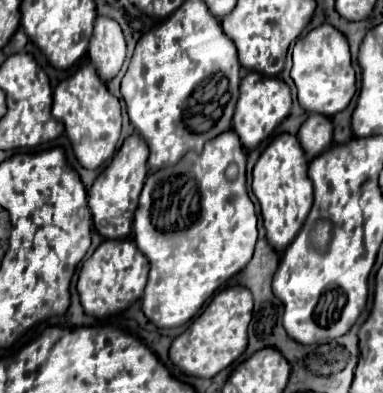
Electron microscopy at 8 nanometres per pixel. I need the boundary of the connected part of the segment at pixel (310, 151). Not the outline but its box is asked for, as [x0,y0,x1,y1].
[298,114,332,160]

